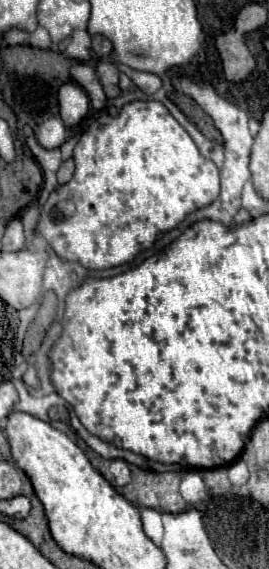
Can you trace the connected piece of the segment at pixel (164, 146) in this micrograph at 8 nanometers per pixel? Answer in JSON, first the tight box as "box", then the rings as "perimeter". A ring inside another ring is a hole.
{"box":[35,101,219,271],"perimeter":[[[131,101],[131,103],[123,105],[123,109],[121,109],[121,113],[117,117],[111,117],[111,115],[105,113],[99,119],[95,119],[87,127],[87,131],[81,135],[81,139],[77,141],[73,159],[75,159],[73,179],[69,183],[65,183],[65,185],[59,185],[55,191],[51,191],[47,203],[41,207],[41,215],[39,215],[37,227],[35,227],[35,235],[45,237],[47,243],[53,247],[53,251],[59,255],[59,259],[77,261],[85,269],[101,271],[101,269],[109,269],[109,267],[117,267],[117,265],[133,261],[143,249],[151,249],[155,245],[157,235],[175,229],[189,213],[213,203],[219,197],[219,169],[215,167],[215,163],[211,159],[205,159],[199,153],[199,149],[193,143],[193,139],[189,137],[189,133],[175,121],[175,117],[169,113],[169,109],[165,105],[161,105],[159,101]]]}

